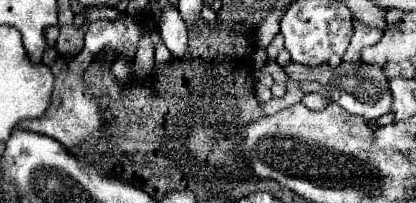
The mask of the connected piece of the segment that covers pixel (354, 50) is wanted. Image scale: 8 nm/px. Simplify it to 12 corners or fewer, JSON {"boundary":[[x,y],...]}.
{"boundary":[[353,20],[355,34],[343,60],[359,62],[361,48],[377,44],[381,28]]}

